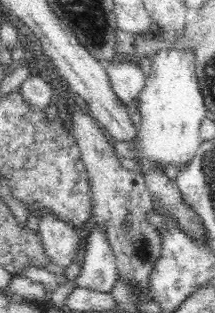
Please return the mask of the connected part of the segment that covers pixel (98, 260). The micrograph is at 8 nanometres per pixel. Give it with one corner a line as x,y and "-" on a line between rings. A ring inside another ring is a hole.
95,226
87,236
83,265
73,282
74,287
87,288
95,292
111,292
118,281
115,253
108,235

